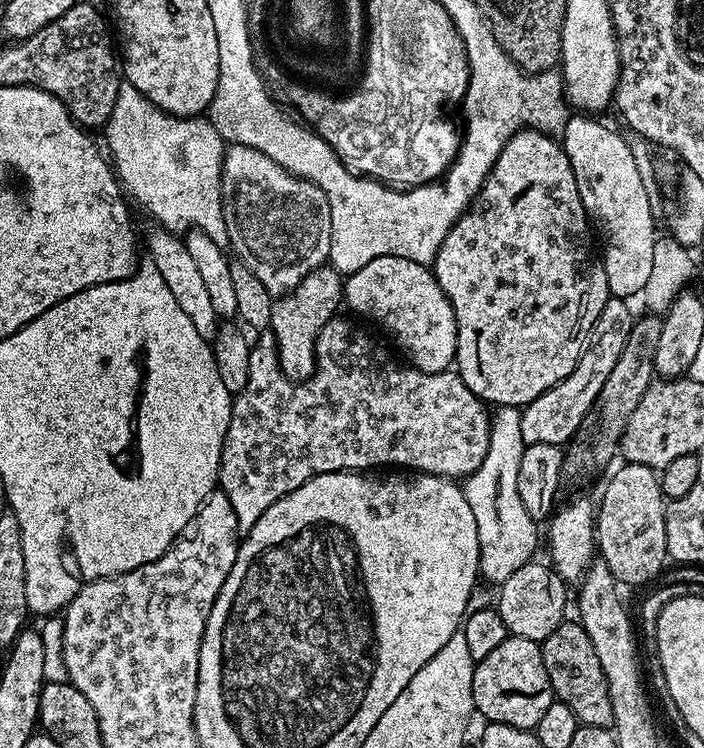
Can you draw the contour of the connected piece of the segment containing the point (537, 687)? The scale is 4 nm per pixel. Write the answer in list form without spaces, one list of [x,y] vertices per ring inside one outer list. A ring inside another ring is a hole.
[[[508,636],[502,646],[495,648],[486,658],[476,661],[474,682],[474,709],[493,724],[505,724],[515,728],[535,729],[542,714],[554,703],[550,674],[546,674],[546,662],[542,662],[542,650],[537,641],[530,638]]]

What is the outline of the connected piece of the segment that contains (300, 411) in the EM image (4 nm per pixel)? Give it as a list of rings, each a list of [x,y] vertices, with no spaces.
[[[333,318],[330,322],[326,322],[326,326],[322,326],[322,330],[316,339],[316,372],[310,379],[303,382],[288,380],[286,374],[280,369],[280,359],[276,353],[276,339],[272,337],[271,331],[264,330],[259,333],[257,340],[251,341],[248,357],[250,358],[250,370],[246,378],[246,386],[241,392],[235,393],[232,402],[232,417],[230,418],[230,426],[226,430],[226,438],[222,446],[222,458],[220,459],[220,478],[218,481],[219,491],[226,494],[226,498],[230,498],[230,506],[234,506],[234,514],[238,518],[238,526],[240,532],[246,534],[254,526],[254,522],[258,522],[258,518],[262,518],[262,514],[266,514],[266,510],[270,510],[270,506],[274,506],[274,502],[278,502],[278,498],[282,498],[286,494],[290,494],[294,490],[298,490],[298,486],[302,486],[306,482],[310,482],[310,478],[314,478],[323,472],[355,472],[357,470],[376,470],[379,464],[397,464],[400,470],[415,470],[420,474],[430,476],[447,476],[449,478],[467,478],[474,474],[481,466],[482,460],[486,456],[486,452],[490,447],[490,436],[492,426],[492,416],[490,415],[489,405],[483,400],[479,400],[470,389],[466,386],[466,382],[462,382],[462,378],[455,371],[447,372],[423,372],[411,366],[403,368],[400,364],[388,360],[388,356],[384,352],[379,352],[372,345],[372,340],[364,332],[352,328],[352,324],[348,320],[340,320],[341,318]]]

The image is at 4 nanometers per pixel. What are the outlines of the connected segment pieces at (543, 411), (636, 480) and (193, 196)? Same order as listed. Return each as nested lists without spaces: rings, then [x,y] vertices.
[[[610,298],[602,314],[598,314],[594,339],[578,358],[578,366],[569,376],[562,378],[562,382],[550,386],[546,394],[538,394],[534,402],[523,405],[521,424],[525,445],[559,444],[564,446],[575,435],[583,419],[595,406],[595,400],[602,393],[606,378],[613,373],[614,366],[622,355],[623,347],[626,346],[626,340],[630,336],[634,323],[634,315],[632,316],[631,310],[628,309],[628,304],[627,299]]]
[[[627,462],[621,465],[609,478],[608,485],[604,488],[604,497],[598,500],[598,552],[612,571],[612,576],[621,585],[648,584],[656,575],[657,579],[665,571],[670,560],[666,542],[668,504],[657,469]]]
[[[124,82],[118,90],[118,98],[114,98],[114,110],[110,110],[110,118],[102,132],[103,135],[108,135],[108,148],[112,151],[110,164],[123,191],[125,188],[144,207],[145,214],[156,219],[153,221],[159,227],[168,228],[177,234],[199,230],[214,238],[216,244],[228,244],[224,199],[220,189],[226,142],[218,134],[211,120],[203,115],[172,116],[145,98],[135,86]]]

